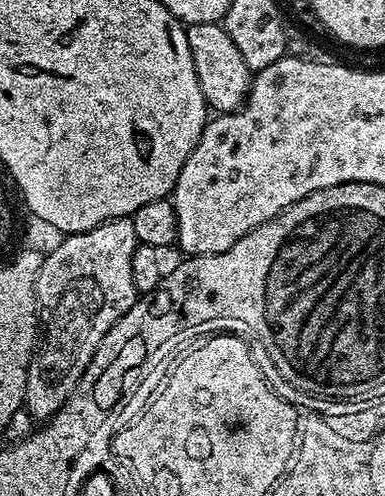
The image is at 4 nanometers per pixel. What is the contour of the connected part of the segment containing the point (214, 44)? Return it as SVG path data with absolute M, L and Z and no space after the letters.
M197 23L187 25L189 51L195 60L197 79L201 83L201 91L205 95L208 106L219 113L234 113L244 104L245 98L251 92L253 71L241 59L241 51L237 51L237 43L229 39L219 23Z

